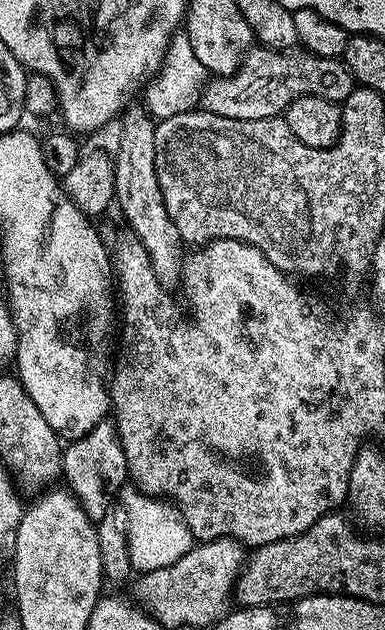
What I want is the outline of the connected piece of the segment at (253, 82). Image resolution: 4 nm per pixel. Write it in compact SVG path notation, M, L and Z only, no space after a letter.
M254 45L241 58L236 73L213 77L206 82L199 107L219 117L243 121L276 119L284 116L285 110L304 95L323 97L338 105L344 104L354 86L353 74L341 59L319 57L304 49L272 51L270 47Z

